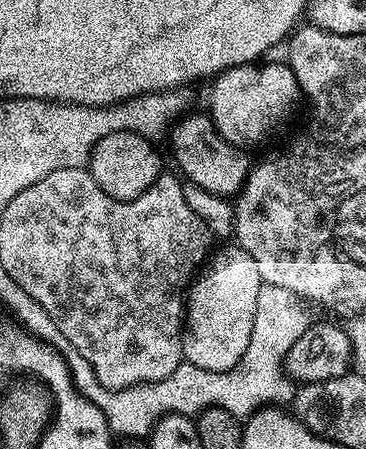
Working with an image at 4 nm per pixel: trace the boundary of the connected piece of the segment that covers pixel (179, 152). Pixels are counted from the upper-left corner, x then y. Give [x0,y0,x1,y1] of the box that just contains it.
[168,114,251,197]

